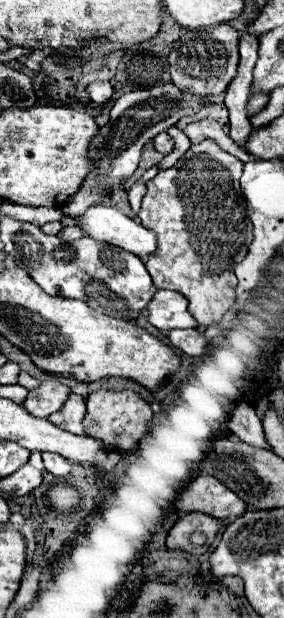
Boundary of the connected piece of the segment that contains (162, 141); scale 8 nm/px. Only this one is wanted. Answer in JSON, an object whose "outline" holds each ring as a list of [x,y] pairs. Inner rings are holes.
{"outline":[[[160,132],[158,138],[154,138],[152,142],[154,142],[154,148],[156,148],[158,152],[162,152],[162,154],[172,152],[172,148],[174,148],[174,140],[172,140],[166,132]]]}

